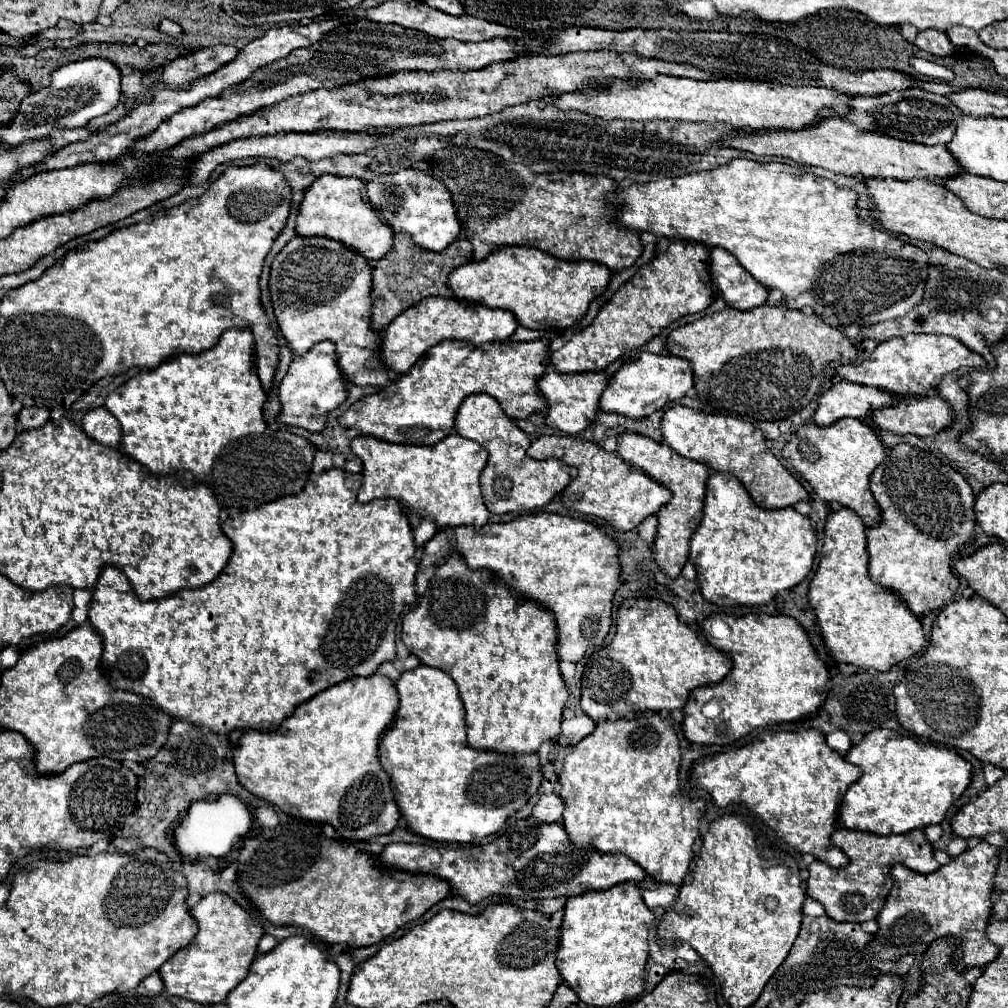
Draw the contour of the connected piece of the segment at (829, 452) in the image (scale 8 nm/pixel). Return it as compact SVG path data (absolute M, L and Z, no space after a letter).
M847 417L829 427L817 427L815 423L803 425L793 433L791 441L785 443L781 455L823 501L837 501L855 511L863 519L865 527L875 527L879 523L881 511L869 491L869 475L885 459L885 447L877 439L877 433L861 419Z

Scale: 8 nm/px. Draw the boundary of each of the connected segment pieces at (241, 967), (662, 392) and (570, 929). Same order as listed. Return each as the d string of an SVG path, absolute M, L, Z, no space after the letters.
M209 893L203 897L191 909L191 917L199 925L195 939L187 947L179 949L159 969L165 991L195 1003L225 1001L227 993L247 975L249 965L257 953L257 943L263 937L263 925L223 893Z
M641 353L637 361L623 363L623 367L619 367L619 371L609 379L609 385L599 401L599 411L619 413L633 421L639 421L659 409L665 409L671 401L681 399L691 387L693 387L693 371L685 359L671 357L665 353L661 355Z
M619 883L611 889L569 897L557 947L557 969L563 981L587 1005L613 1007L643 991L647 965L647 933L655 915L641 899L635 883Z

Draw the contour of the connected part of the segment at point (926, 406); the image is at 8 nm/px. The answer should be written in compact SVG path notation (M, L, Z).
M907 397L891 407L873 411L873 423L895 435L935 435L953 419L953 409L941 397Z

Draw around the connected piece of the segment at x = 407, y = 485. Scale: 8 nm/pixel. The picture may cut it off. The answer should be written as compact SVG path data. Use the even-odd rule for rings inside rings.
M457 433L447 435L443 441L435 445L395 445L387 441L379 441L375 437L355 437L351 441L351 453L363 461L363 483L359 489L359 503L369 503L373 499L395 499L401 505L413 509L419 517L435 519L437 527L459 527L459 525L473 525L483 527L489 521L489 511L481 497L479 475L487 463L487 451L479 447L479 443L459 437Z

